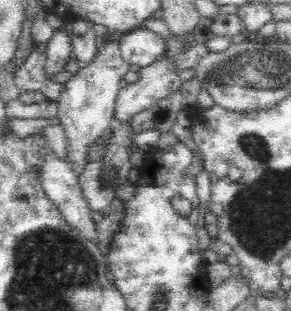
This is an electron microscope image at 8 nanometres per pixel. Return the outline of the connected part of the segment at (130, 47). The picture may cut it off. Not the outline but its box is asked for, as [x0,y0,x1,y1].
[118,27,167,69]

